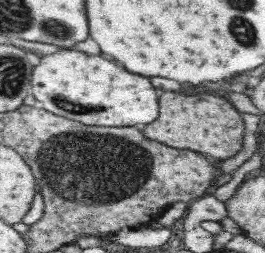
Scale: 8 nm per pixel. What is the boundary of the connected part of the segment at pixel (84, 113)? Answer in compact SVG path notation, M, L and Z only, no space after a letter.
M61 48L52 54L43 55L39 63L32 67L29 86L29 93L41 109L84 125L135 127L137 124L149 124L158 117L158 100L147 78L129 74L113 62L103 60L103 56L85 55L77 49Z

